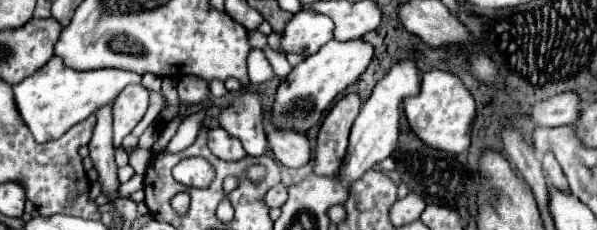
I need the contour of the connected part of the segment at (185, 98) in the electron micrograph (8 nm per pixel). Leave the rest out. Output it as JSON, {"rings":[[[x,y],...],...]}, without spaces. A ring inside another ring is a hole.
{"rings":[[[181,76],[177,90],[179,90],[179,100],[187,104],[201,104],[209,94],[207,82],[199,76]]]}

